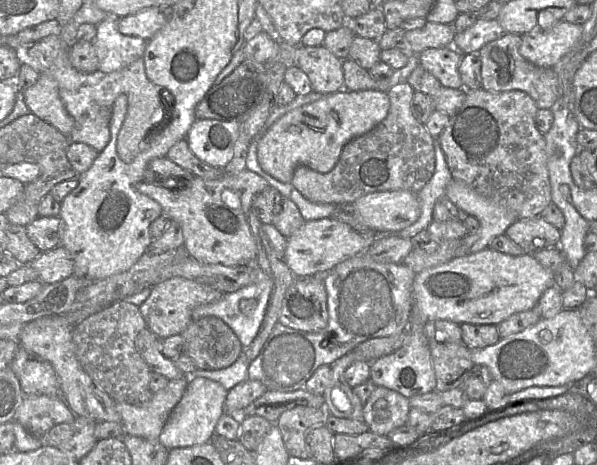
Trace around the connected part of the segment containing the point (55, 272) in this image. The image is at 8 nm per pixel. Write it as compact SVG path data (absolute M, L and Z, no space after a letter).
M61 245L41 254L29 263L44 285L63 281L74 273L74 262L69 252Z

